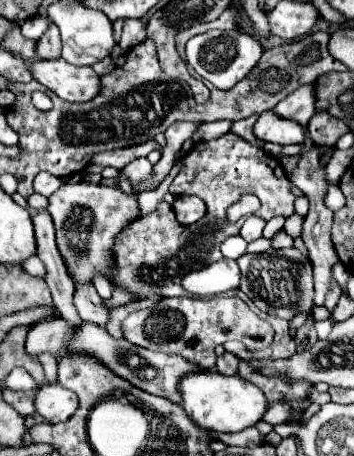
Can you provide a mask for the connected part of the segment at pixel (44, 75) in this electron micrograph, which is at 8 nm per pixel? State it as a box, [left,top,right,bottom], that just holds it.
[29,57,99,101]

